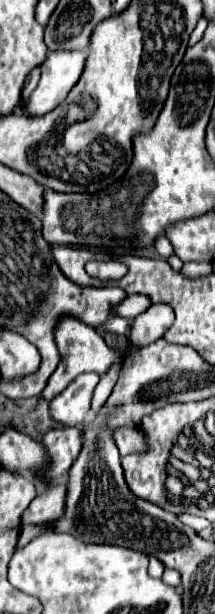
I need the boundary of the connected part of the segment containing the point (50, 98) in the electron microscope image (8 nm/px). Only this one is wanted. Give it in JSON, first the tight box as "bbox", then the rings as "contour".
{"bbox":[25,50,85,116],"contour":[[[85,50],[49,52],[47,60],[41,64],[39,86],[31,94],[31,98],[25,100],[27,114],[39,116],[57,108],[79,82],[85,70],[85,60]]]}

